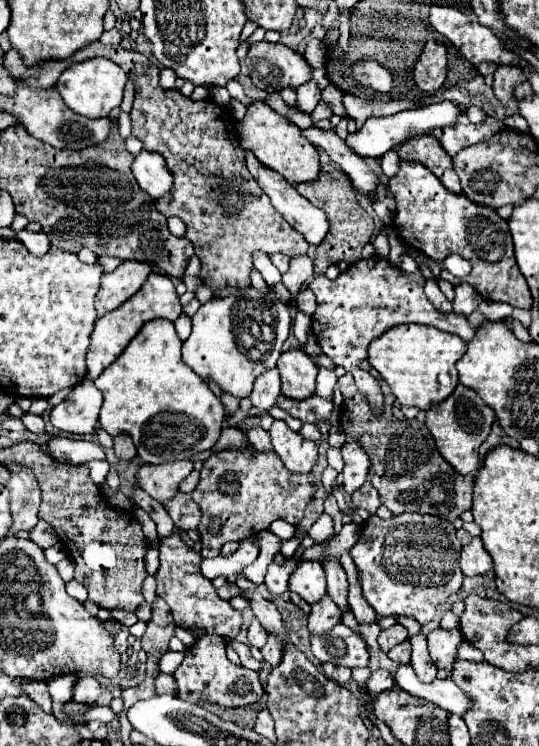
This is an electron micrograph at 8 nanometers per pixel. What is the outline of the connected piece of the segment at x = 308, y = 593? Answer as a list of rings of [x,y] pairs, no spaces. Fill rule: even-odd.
[[[302,562],[290,578],[290,592],[300,594],[304,600],[313,604],[318,602],[327,593],[325,572],[318,562]]]

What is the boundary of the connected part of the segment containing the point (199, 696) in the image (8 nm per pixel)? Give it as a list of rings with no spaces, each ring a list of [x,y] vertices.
[[[204,636],[190,648],[190,652],[186,650],[186,656],[182,664],[176,668],[174,678],[178,684],[178,698],[192,704],[210,702],[224,708],[236,708],[244,704],[254,704],[264,694],[258,674],[246,670],[244,666],[232,664],[226,658],[226,640],[218,636]]]

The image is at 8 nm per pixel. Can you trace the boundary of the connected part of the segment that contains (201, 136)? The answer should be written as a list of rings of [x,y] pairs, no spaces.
[[[92,42],[74,52],[70,58],[48,60],[36,66],[26,66],[20,52],[10,50],[4,56],[4,66],[12,76],[22,78],[28,86],[50,88],[56,84],[60,72],[64,72],[70,64],[96,56],[116,62],[134,82],[136,98],[130,112],[132,134],[142,140],[146,150],[164,156],[174,178],[170,194],[160,196],[154,206],[164,216],[178,216],[186,224],[186,238],[192,242],[202,264],[200,280],[204,286],[248,288],[250,272],[254,268],[254,250],[262,250],[266,254],[284,252],[288,256],[308,252],[308,242],[278,214],[270,198],[248,172],[242,148],[238,148],[236,120],[232,110],[224,110],[208,100],[192,102],[178,90],[164,92],[158,84],[158,70],[144,54],[124,50],[122,46],[104,46],[102,42]]]

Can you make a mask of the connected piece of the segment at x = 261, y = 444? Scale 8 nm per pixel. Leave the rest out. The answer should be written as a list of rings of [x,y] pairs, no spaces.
[[[252,426],[248,430],[248,440],[250,444],[254,444],[254,448],[258,450],[270,450],[272,444],[270,444],[270,434],[266,430],[262,430],[260,426]]]

